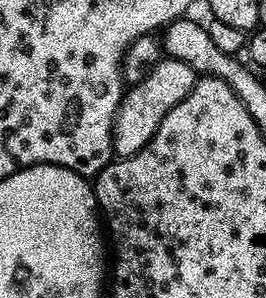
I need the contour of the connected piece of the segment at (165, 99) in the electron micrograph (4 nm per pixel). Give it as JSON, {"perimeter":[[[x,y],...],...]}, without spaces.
{"perimeter":[[[161,58],[150,73],[142,81],[131,84],[125,90],[124,99],[120,102],[120,108],[116,114],[116,120],[112,126],[112,150],[121,159],[138,153],[154,137],[156,130],[162,125],[162,119],[194,89],[198,76],[190,65],[186,65],[177,59]]]}

